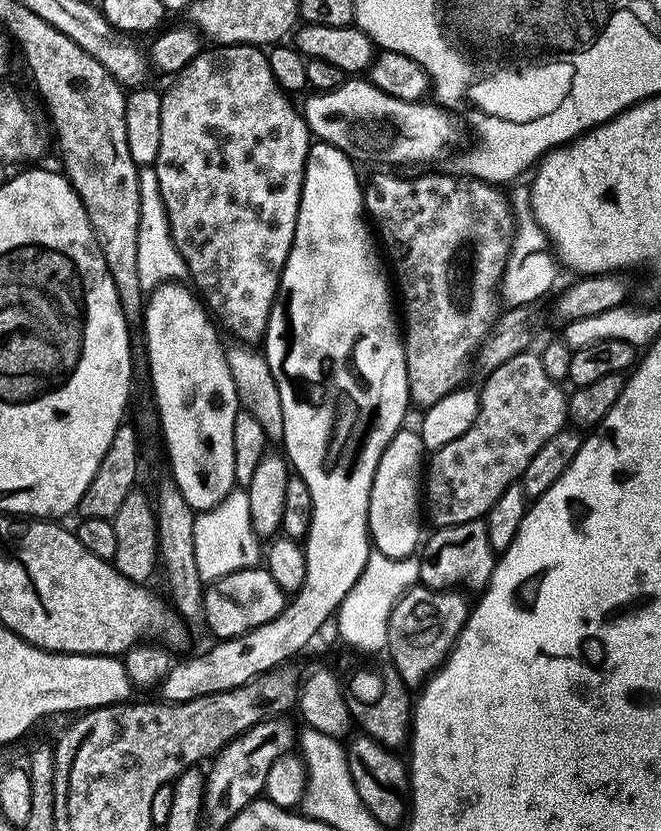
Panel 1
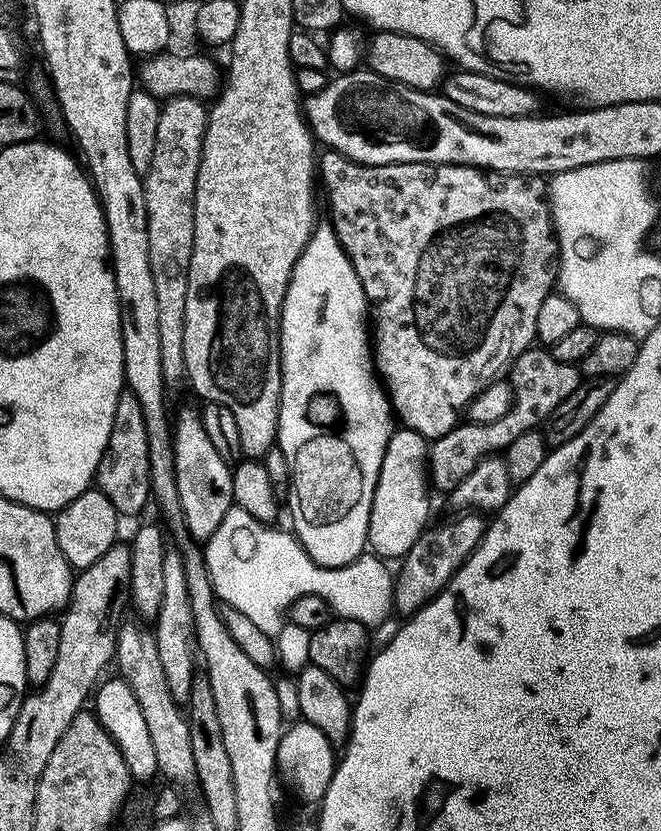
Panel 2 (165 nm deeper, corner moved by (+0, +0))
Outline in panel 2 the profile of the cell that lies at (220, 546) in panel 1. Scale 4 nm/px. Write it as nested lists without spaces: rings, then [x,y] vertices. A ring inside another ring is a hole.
[[[234,506],[223,519],[222,526],[214,539],[207,541],[206,563],[217,599],[228,608],[237,608],[246,614],[267,636],[276,638],[286,625],[286,613],[304,597],[322,597],[335,617],[342,620],[358,621],[369,628],[382,625],[393,613],[395,605],[395,577],[385,561],[372,552],[365,552],[350,566],[324,568],[318,566],[304,552],[304,547],[295,535],[274,531],[257,521],[240,507]]]

